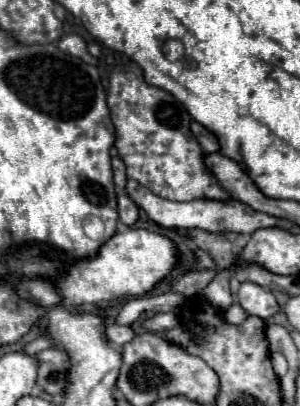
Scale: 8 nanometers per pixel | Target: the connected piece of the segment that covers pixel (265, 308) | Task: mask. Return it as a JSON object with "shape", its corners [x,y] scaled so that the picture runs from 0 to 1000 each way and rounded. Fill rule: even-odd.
{"shape":[[[837,692],[813,695],[803,702],[797,746],[830,776],[857,776],[870,786],[897,786],[930,766],[917,727]]]}

